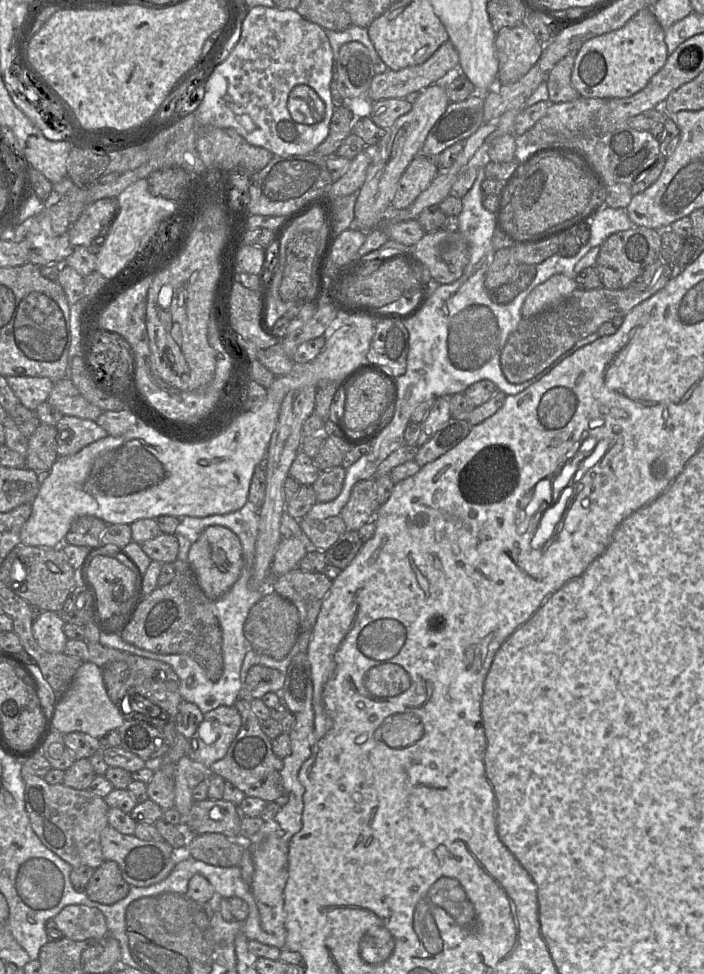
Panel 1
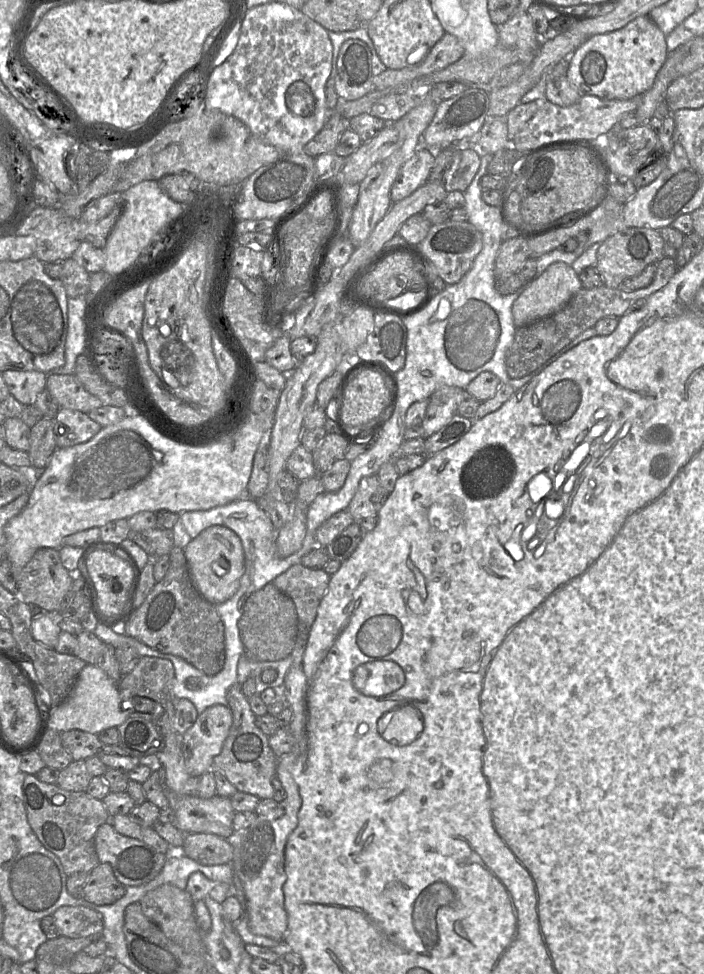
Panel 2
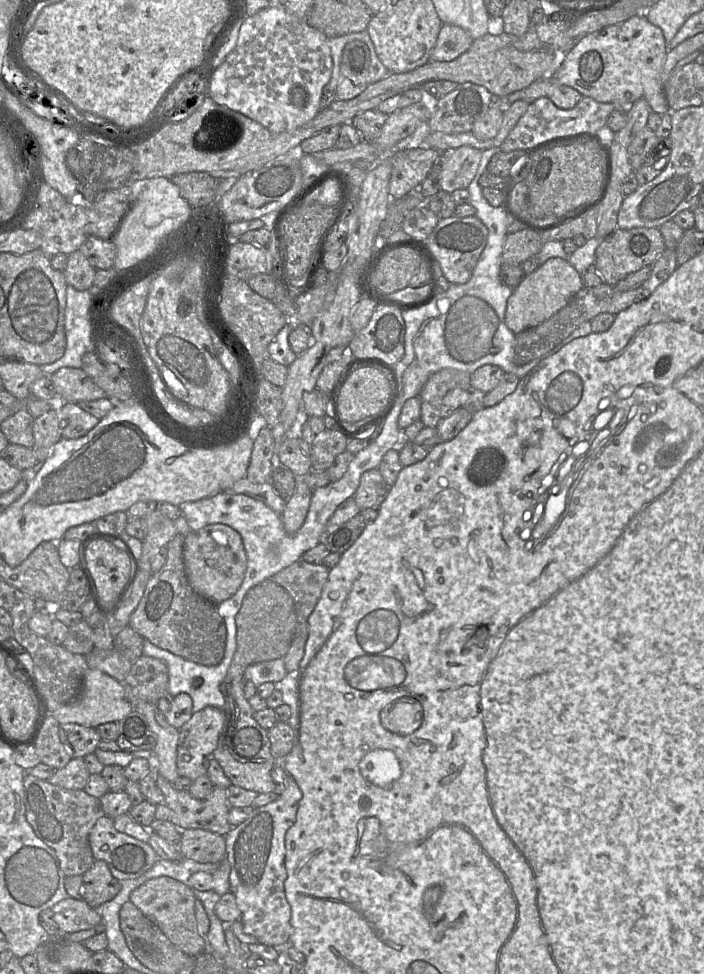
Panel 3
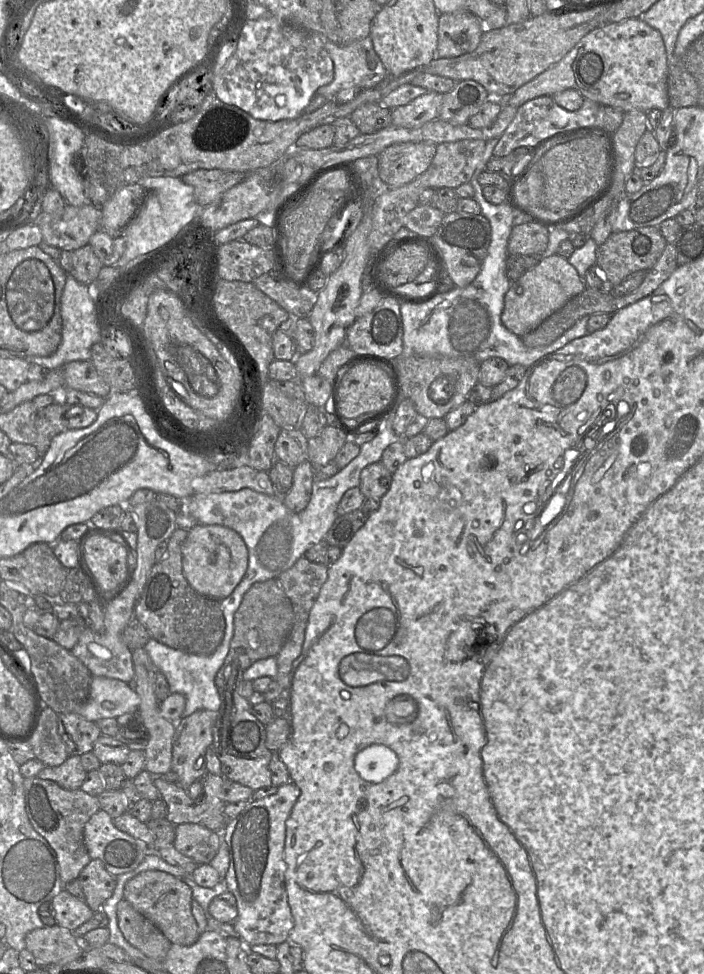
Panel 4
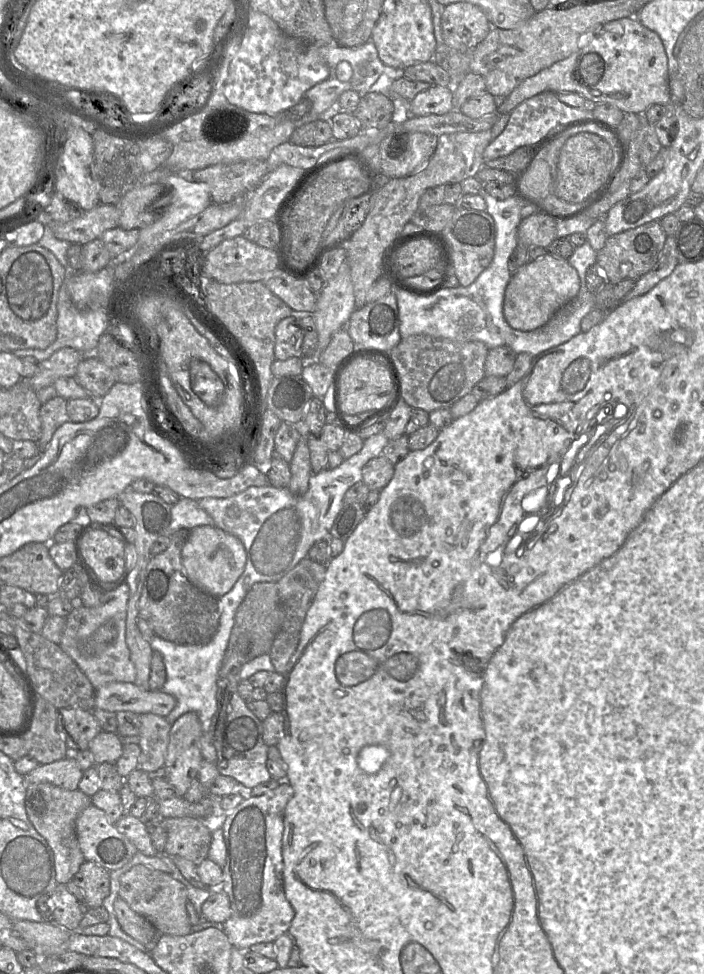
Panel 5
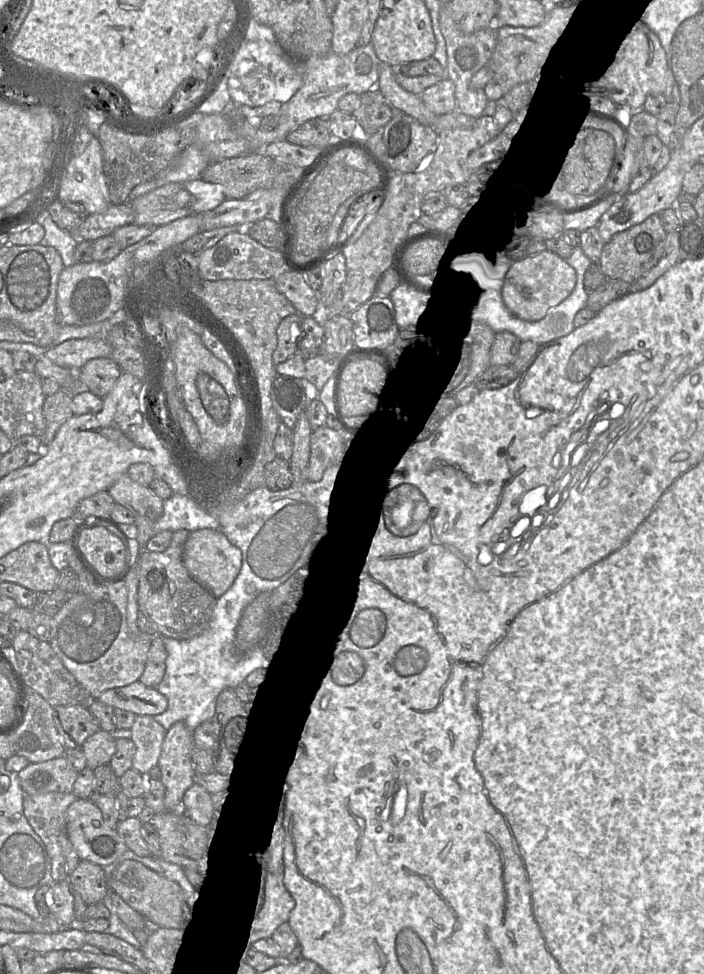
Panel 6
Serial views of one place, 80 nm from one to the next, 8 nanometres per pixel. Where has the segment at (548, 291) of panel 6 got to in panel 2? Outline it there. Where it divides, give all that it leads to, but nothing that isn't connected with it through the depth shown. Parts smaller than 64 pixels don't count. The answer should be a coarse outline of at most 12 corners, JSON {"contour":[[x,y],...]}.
{"contour":[[555,262],[522,288],[516,328],[549,317],[582,288],[571,266]]}

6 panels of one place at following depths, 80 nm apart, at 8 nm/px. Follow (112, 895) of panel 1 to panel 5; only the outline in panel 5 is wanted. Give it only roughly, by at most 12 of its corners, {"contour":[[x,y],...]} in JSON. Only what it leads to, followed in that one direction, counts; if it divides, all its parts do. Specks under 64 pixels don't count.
{"contour":[[85,860],[73,881],[87,908],[103,906],[110,872]]}

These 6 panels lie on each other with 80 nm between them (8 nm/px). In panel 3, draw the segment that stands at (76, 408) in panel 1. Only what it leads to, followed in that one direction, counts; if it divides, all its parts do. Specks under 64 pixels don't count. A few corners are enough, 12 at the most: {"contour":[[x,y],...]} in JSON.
{"contour":[[81,368],[51,375],[66,402],[106,398]]}

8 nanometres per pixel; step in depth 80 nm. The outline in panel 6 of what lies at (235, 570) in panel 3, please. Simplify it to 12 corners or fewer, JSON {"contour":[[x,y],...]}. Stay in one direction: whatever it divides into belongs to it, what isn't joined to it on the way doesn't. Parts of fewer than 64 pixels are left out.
{"contour":[[220,529],[190,533],[182,560],[216,598],[233,584],[242,552]]}

